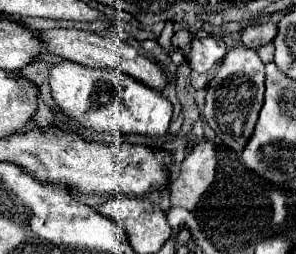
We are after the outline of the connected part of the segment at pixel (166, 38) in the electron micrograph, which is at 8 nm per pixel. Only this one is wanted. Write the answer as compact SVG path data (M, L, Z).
M167 21L165 23L165 27L163 31L160 34L160 37L158 38L159 44L163 47L164 51L169 54L171 52L172 48L172 37L174 35L173 31L174 22L173 21Z

